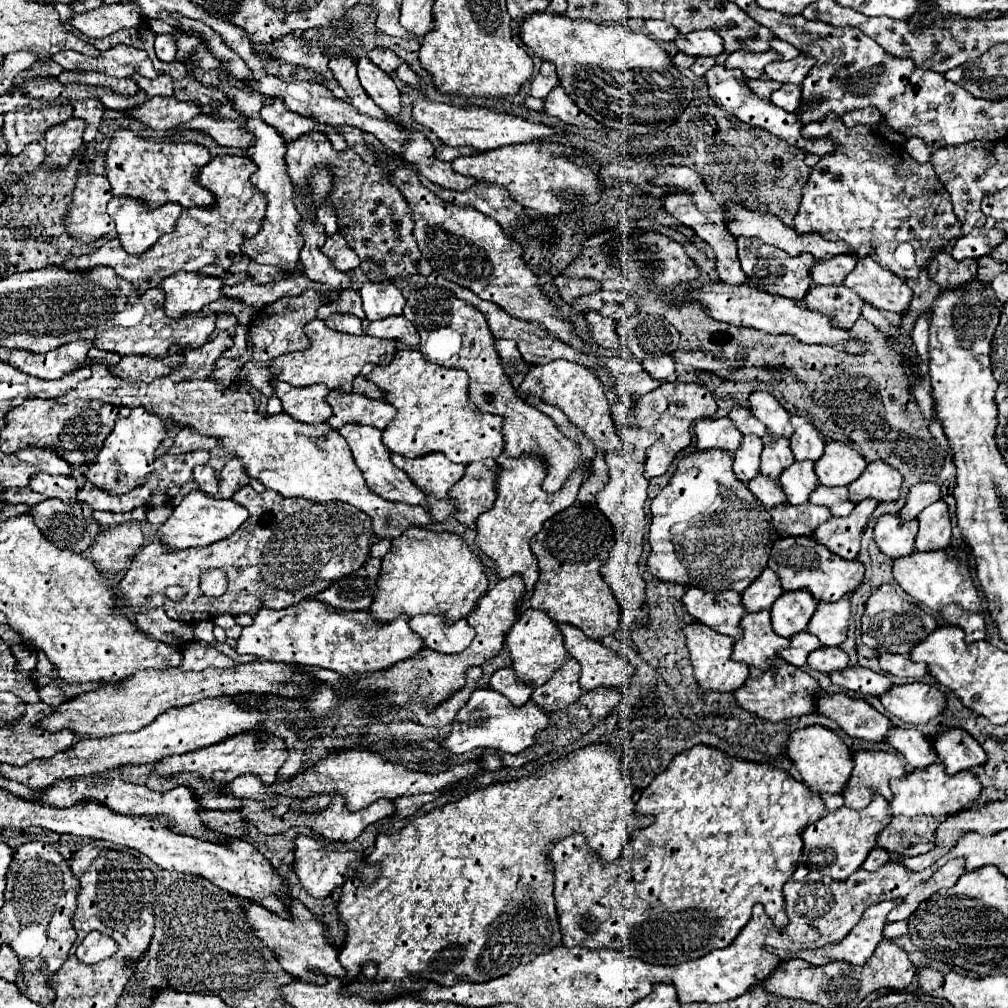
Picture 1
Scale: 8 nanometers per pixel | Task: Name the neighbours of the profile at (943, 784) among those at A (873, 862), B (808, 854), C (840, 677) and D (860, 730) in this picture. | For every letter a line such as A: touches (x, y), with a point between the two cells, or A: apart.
A: touches (883, 849)
B: touches (885, 825)
C: apart
D: apart

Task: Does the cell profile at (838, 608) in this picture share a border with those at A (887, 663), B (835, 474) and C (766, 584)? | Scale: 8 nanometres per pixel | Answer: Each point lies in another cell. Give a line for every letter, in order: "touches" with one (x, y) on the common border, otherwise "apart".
A: apart
B: apart
C: apart

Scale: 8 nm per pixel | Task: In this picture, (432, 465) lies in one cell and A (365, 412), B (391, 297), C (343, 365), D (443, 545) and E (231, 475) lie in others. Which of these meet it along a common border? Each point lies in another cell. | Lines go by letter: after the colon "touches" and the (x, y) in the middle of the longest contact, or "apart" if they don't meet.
A: apart
B: apart
C: apart
D: apart
E: apart

